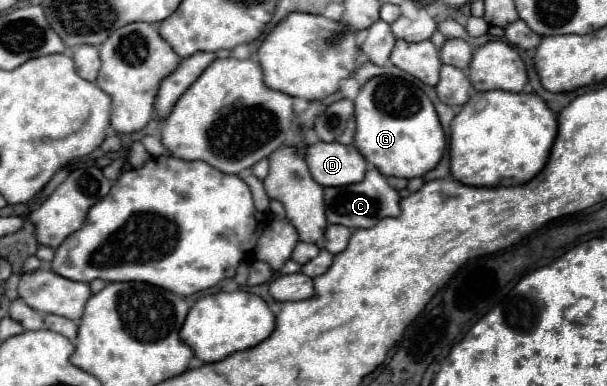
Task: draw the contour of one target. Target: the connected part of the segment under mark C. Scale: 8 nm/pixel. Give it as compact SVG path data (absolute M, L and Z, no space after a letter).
M378 169L366 171L364 181L348 185L348 187L328 187L324 189L326 199L326 219L330 223L346 225L350 229L366 229L378 223L384 217L398 217L400 215L400 195L386 183L386 177Z

